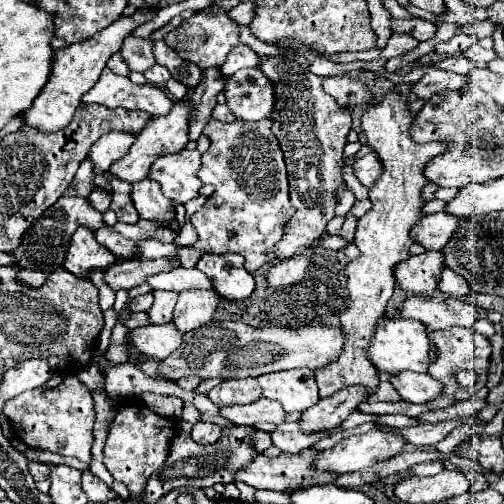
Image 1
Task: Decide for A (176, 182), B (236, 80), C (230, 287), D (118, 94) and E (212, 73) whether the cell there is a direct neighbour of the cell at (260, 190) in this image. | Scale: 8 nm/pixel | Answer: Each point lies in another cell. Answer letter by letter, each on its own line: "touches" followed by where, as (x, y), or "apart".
A: touches (198, 170)
B: touches (252, 121)
C: touches (232, 253)
D: apart
E: touches (206, 125)

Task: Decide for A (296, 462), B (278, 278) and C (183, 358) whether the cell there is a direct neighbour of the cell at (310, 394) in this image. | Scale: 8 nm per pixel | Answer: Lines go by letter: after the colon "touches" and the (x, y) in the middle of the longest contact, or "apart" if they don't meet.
A: apart
B: apart
C: touches (285, 370)

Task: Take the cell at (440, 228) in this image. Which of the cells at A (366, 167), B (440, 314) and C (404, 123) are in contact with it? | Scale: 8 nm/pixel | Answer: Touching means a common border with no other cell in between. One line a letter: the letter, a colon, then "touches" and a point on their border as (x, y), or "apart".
A: apart
B: apart
C: touches (413, 228)

